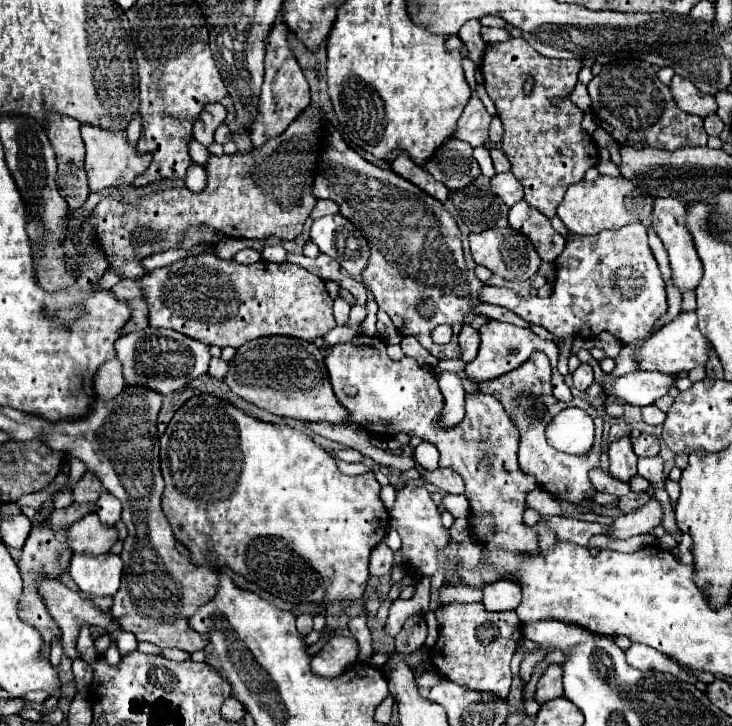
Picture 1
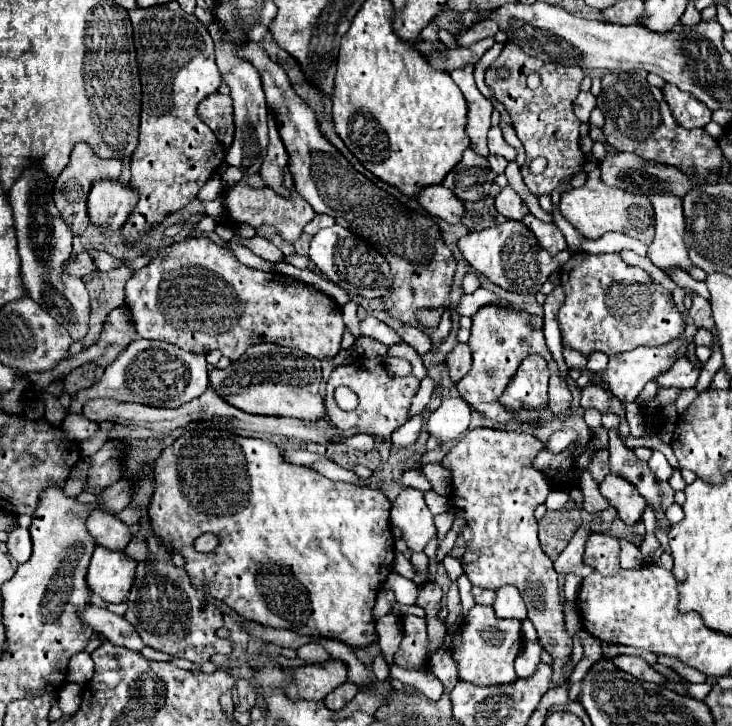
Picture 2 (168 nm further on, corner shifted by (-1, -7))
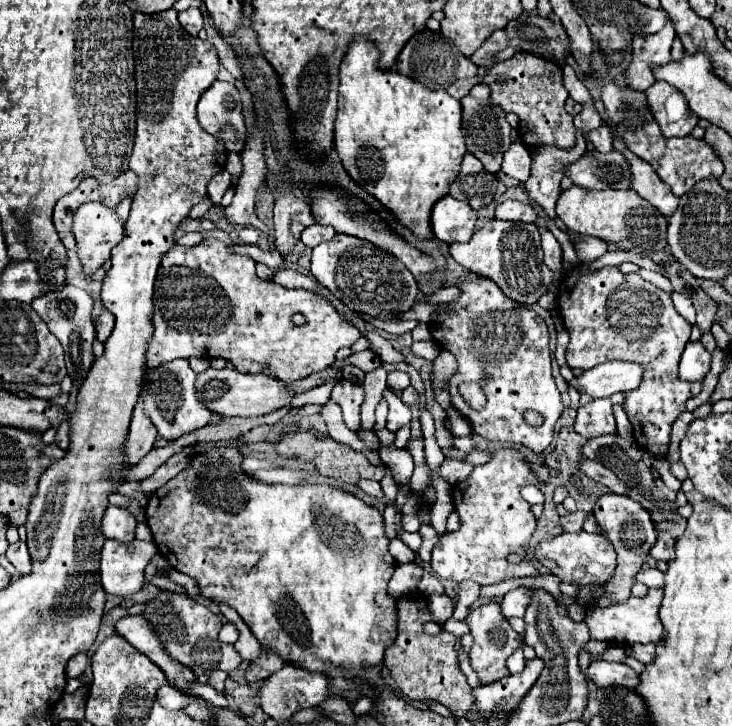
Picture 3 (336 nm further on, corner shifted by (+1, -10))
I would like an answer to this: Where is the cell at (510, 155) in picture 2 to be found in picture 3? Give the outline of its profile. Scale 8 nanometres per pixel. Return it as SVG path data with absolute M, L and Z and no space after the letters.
M519 141L511 143L511 147L505 151L501 171L515 177L517 181L527 181L529 179L531 153L527 151L527 147L523 143L519 143Z

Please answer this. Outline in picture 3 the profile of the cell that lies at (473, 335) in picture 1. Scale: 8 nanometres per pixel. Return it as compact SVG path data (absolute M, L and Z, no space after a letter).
M441 349L439 357L433 361L433 385L435 385L435 399L443 405L451 405L451 395L449 395L449 379L457 373L457 361L455 357Z

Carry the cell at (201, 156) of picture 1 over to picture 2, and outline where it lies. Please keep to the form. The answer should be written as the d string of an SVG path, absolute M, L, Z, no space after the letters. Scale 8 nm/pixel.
M215 174L215 176L211 176L211 178L205 182L205 186L199 190L197 200L201 200L201 202L215 200L215 198L221 194L221 190L223 190L223 182L221 182L219 174Z

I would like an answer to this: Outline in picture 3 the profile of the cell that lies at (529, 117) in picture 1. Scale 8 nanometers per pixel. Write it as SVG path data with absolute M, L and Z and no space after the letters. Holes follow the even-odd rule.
M517 51L511 59L495 63L481 83L489 85L493 103L497 103L503 111L513 111L521 119L517 131L525 147L539 149L543 145L553 145L559 149L571 149L575 145L573 117L565 111L569 93L563 85L563 71L557 63L533 53ZM495 75L507 75L505 83L497 83Z

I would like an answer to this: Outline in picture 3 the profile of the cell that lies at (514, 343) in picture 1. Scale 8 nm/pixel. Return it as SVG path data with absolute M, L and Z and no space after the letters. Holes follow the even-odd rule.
M471 273L467 281L459 283L463 295L453 303L453 313L437 319L437 329L433 337L447 345L459 363L457 375L449 381L451 403L457 407L465 419L469 419L475 433L485 439L511 441L517 445L525 445L535 453L541 453L553 439L553 427L563 413L561 393L551 375L551 351L549 351L549 329L545 321L531 309L519 307L517 301L507 299L503 291L487 277ZM485 351L493 351L495 355L509 355L499 361L487 361ZM489 373L489 379L483 381L481 375ZM461 383L479 383L487 395L487 403L483 411L475 411L461 397ZM527 409L539 411L543 417L541 427L529 427L523 421L523 413Z

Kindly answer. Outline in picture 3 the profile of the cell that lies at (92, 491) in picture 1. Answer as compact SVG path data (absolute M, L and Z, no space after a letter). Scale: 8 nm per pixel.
M141 401L135 405L133 417L131 417L131 427L127 433L127 439L123 443L123 453L125 453L125 461L129 465L139 463L151 449L157 437L157 429L153 427L151 419L143 413L143 405Z

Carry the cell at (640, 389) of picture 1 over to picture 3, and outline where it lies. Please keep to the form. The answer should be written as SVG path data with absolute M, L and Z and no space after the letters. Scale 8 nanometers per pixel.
M687 343L681 361L679 361L679 379L681 381L701 381L709 371L711 355L705 351L705 347L697 343Z

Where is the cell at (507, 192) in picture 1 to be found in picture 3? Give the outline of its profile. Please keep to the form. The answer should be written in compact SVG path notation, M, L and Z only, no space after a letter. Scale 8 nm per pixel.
M521 201L499 203L495 209L495 217L505 219L505 221L525 221L525 223L537 221L537 213L533 211L533 207L527 203L521 203Z

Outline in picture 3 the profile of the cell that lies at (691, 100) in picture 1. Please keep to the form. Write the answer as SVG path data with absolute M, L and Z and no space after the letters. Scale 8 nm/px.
M655 81L645 95L661 131L667 137L685 137L699 123L699 117L689 109L685 95L681 95L669 83Z

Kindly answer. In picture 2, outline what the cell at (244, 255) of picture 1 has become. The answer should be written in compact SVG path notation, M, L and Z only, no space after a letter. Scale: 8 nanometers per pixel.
M231 240L229 244L231 244L231 248L233 248L235 256L239 258L239 262L243 262L245 266L251 266L251 268L255 268L255 270L263 270L263 272L273 272L273 270L275 270L275 264L271 264L271 262L267 262L267 260L259 258L257 254L253 254L249 248L241 246L239 242Z

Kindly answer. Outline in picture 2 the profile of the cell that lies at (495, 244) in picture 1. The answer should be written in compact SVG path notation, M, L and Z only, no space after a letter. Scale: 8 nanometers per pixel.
M507 220L499 226L491 226L487 230L469 232L457 242L463 258L483 276L487 276L493 284L501 286L503 290L511 290L517 294L537 294L541 286L547 282L547 278L571 258L571 252L566 249L555 256L549 256L545 252L535 234L523 224L515 220Z

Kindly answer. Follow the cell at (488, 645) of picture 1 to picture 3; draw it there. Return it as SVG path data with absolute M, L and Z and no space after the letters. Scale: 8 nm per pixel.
M487 603L487 605L481 605L473 611L469 611L467 615L467 625L471 629L471 635L473 635L473 647L469 651L469 657L471 657L471 667L473 671L479 675L479 681L481 683L493 683L497 679L503 679L509 675L509 669L505 665L507 657L523 643L523 637L519 633L515 633L511 629L511 625L507 623L507 619L501 615L501 609L497 603Z

